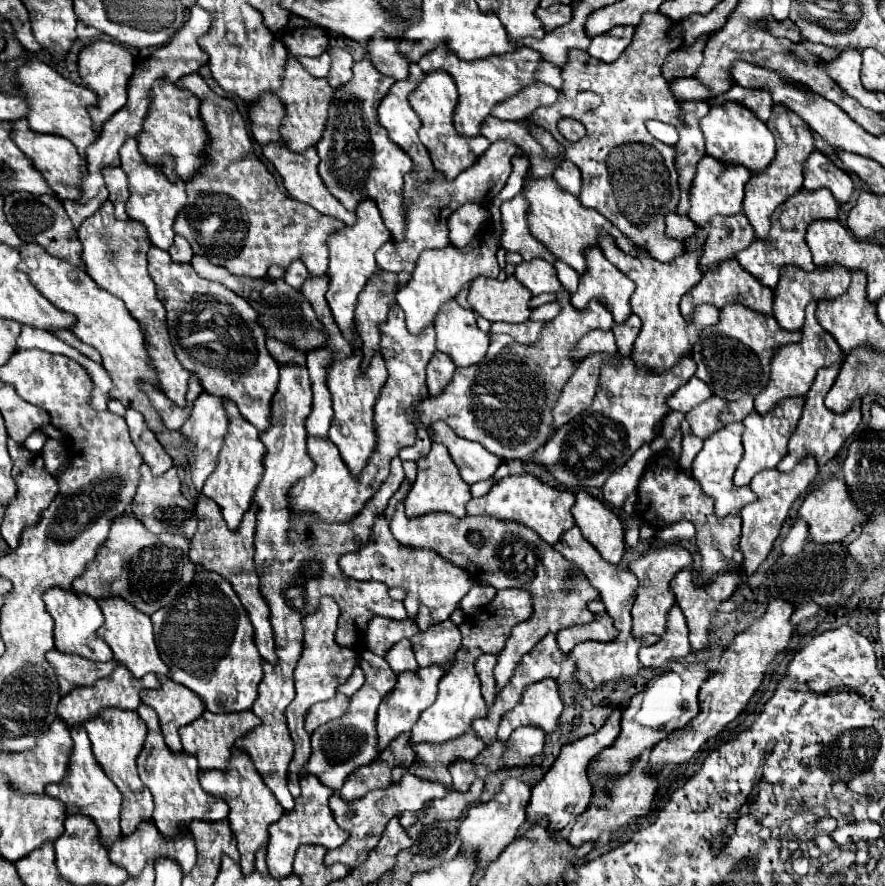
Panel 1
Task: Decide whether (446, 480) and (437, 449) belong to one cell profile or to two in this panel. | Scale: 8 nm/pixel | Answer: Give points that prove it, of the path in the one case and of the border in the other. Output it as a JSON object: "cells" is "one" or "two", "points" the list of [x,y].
{"cells":"one","points":[[444,480],[432,459]]}

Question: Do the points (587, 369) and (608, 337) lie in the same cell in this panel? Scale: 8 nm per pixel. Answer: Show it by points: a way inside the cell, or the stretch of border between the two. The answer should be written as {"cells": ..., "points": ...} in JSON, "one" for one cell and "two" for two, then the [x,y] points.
{"cells":"two","points":[[577,363],[582,362],[582,360],[584,360],[584,358],[586,358],[586,356],[589,356],[590,354],[618,353]]}

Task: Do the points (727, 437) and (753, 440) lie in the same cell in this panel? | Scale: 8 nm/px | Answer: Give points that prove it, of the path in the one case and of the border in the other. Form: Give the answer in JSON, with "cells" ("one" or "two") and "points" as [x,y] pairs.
{"cells":"two","points":[[742,421],[744,433],[741,439],[744,455],[735,471],[733,481],[737,487],[750,485]]}

